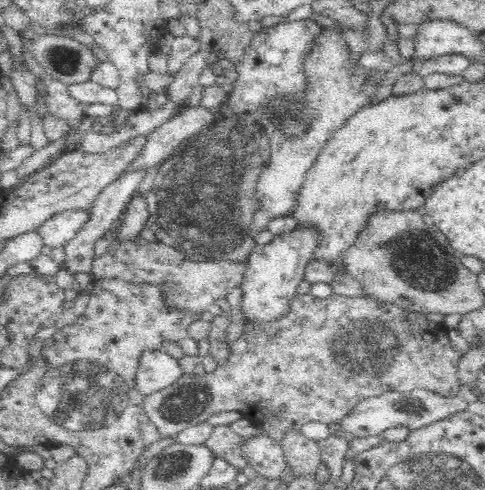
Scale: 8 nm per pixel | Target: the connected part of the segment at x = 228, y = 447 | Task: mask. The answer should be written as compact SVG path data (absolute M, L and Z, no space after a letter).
M222 424L213 426L205 445L212 456L224 459L232 468L238 471L244 471L248 464L241 455L240 441L240 435L234 433L228 425Z

